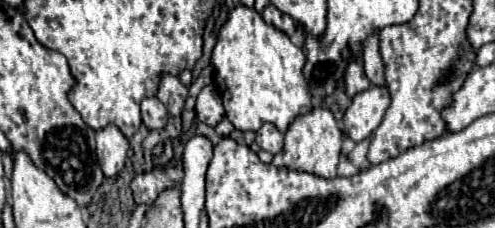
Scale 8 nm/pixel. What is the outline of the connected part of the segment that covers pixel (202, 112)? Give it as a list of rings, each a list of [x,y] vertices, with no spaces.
[[[207,85],[201,89],[201,93],[197,95],[197,103],[195,103],[195,113],[197,113],[197,119],[215,127],[225,111],[223,111],[223,103],[221,103],[221,97],[219,93],[215,91],[213,85]]]

